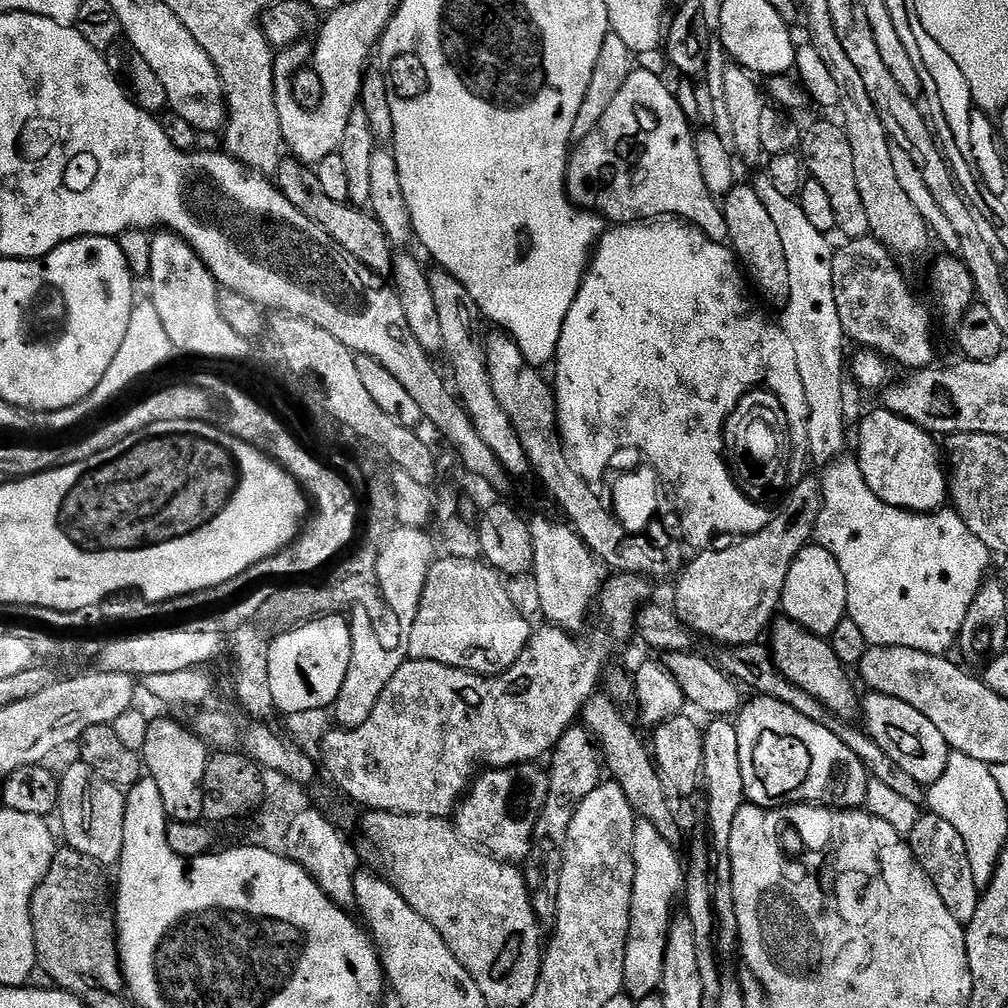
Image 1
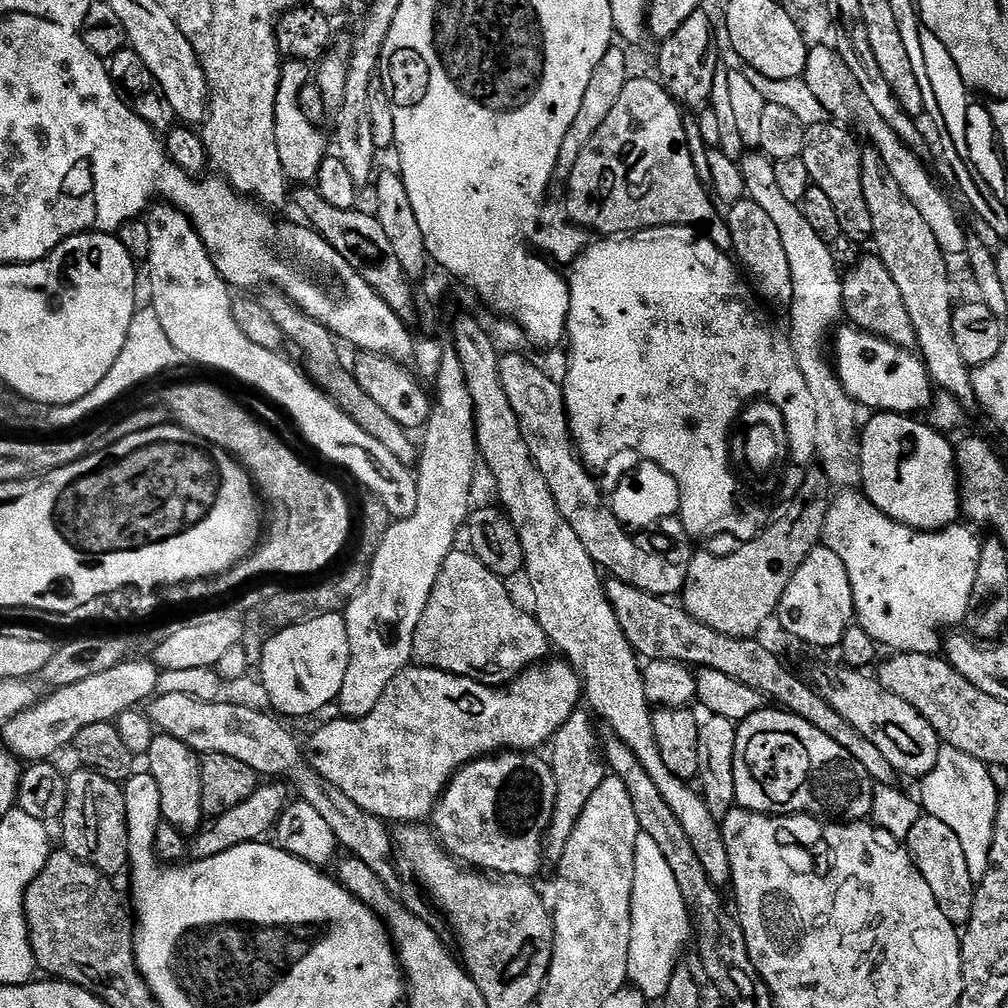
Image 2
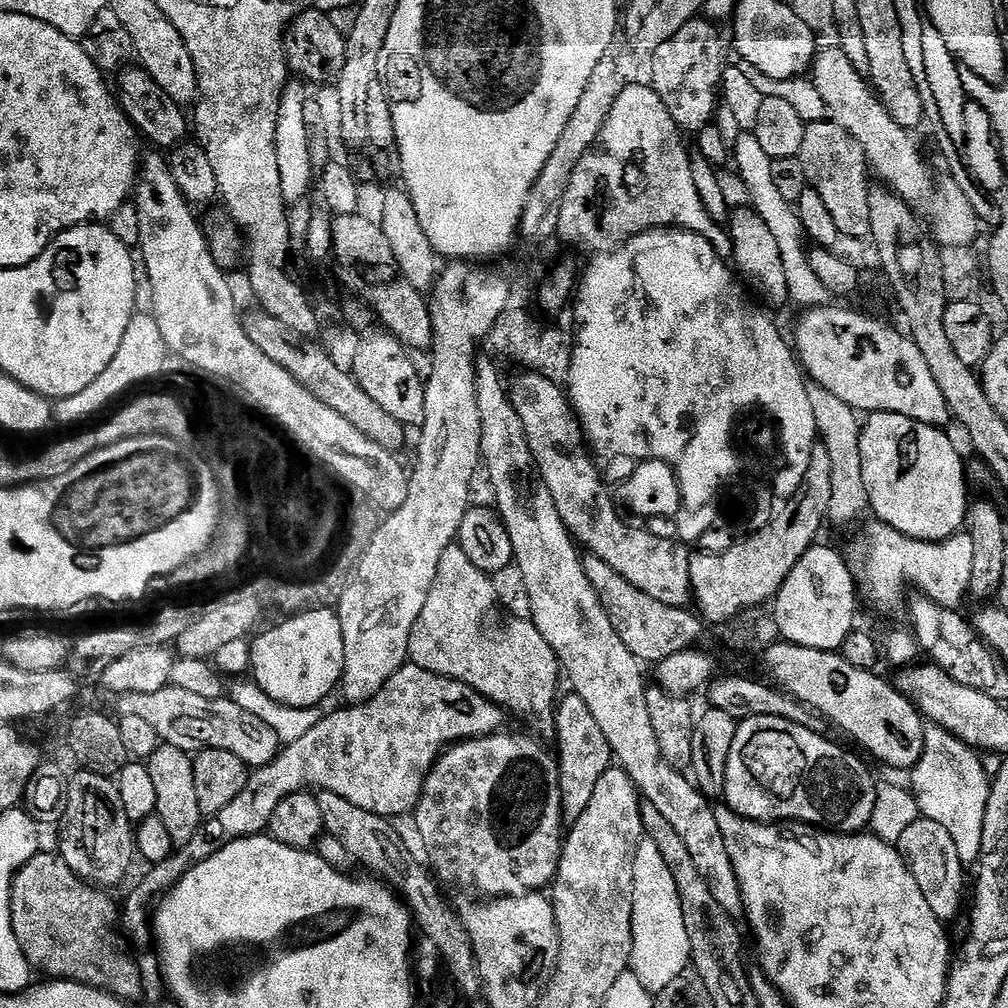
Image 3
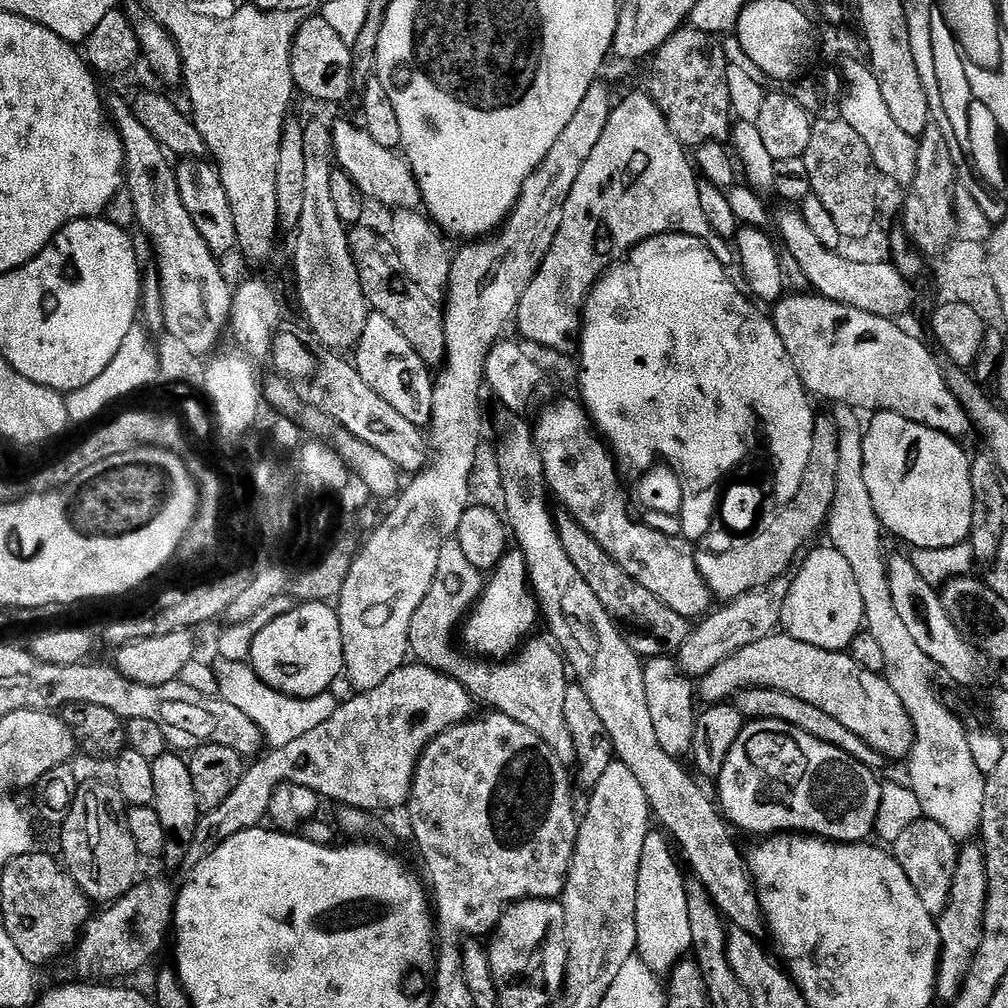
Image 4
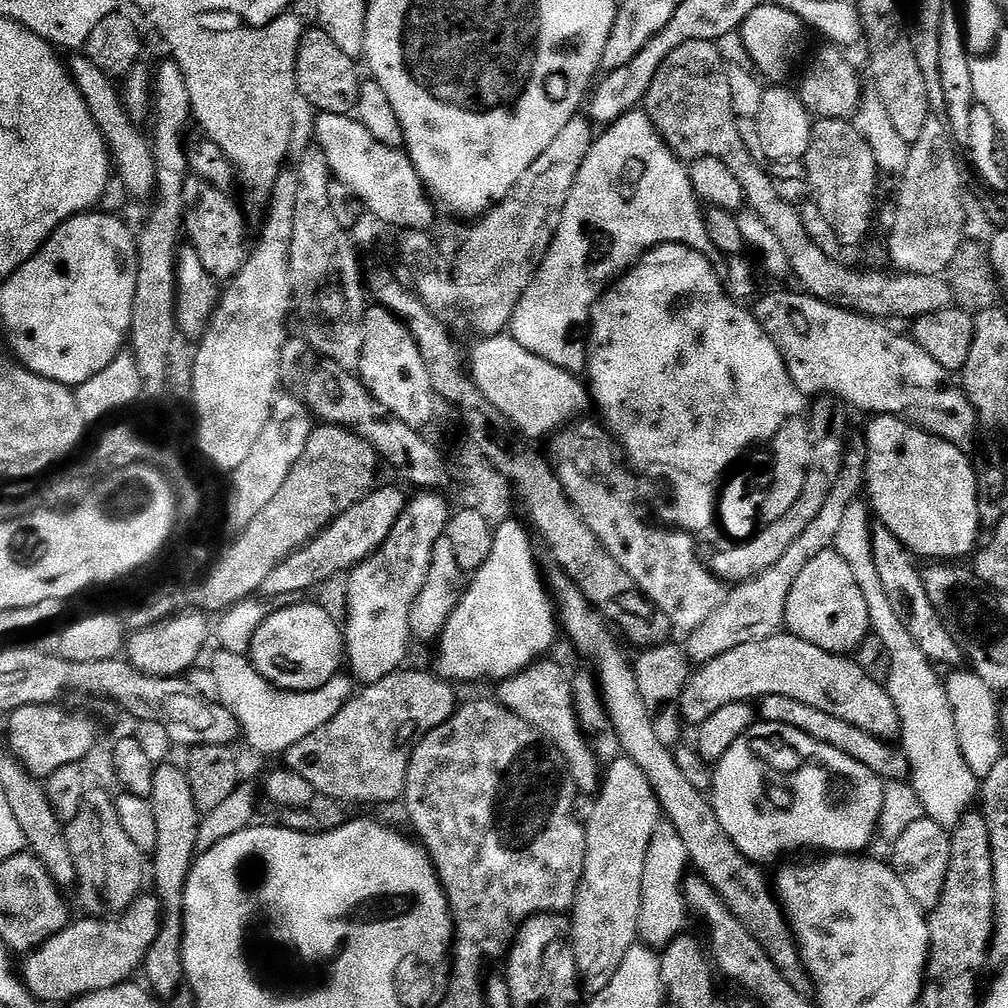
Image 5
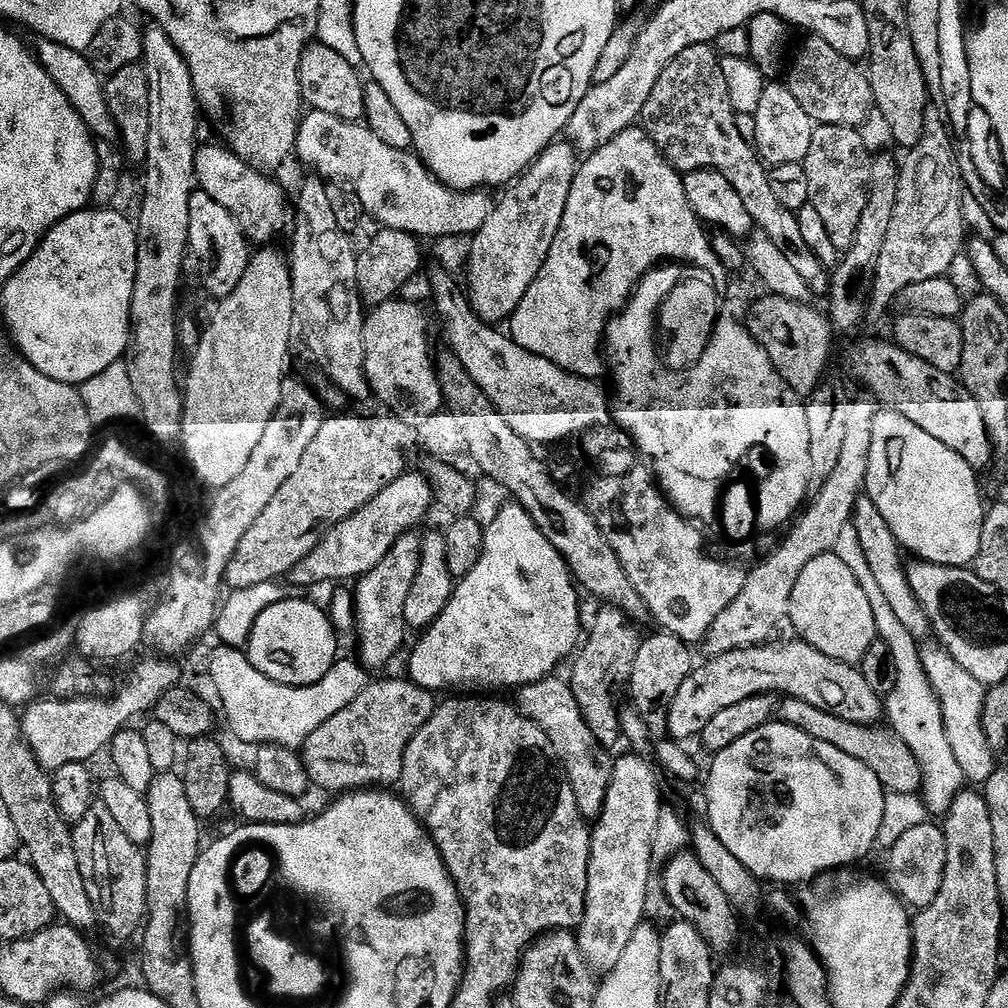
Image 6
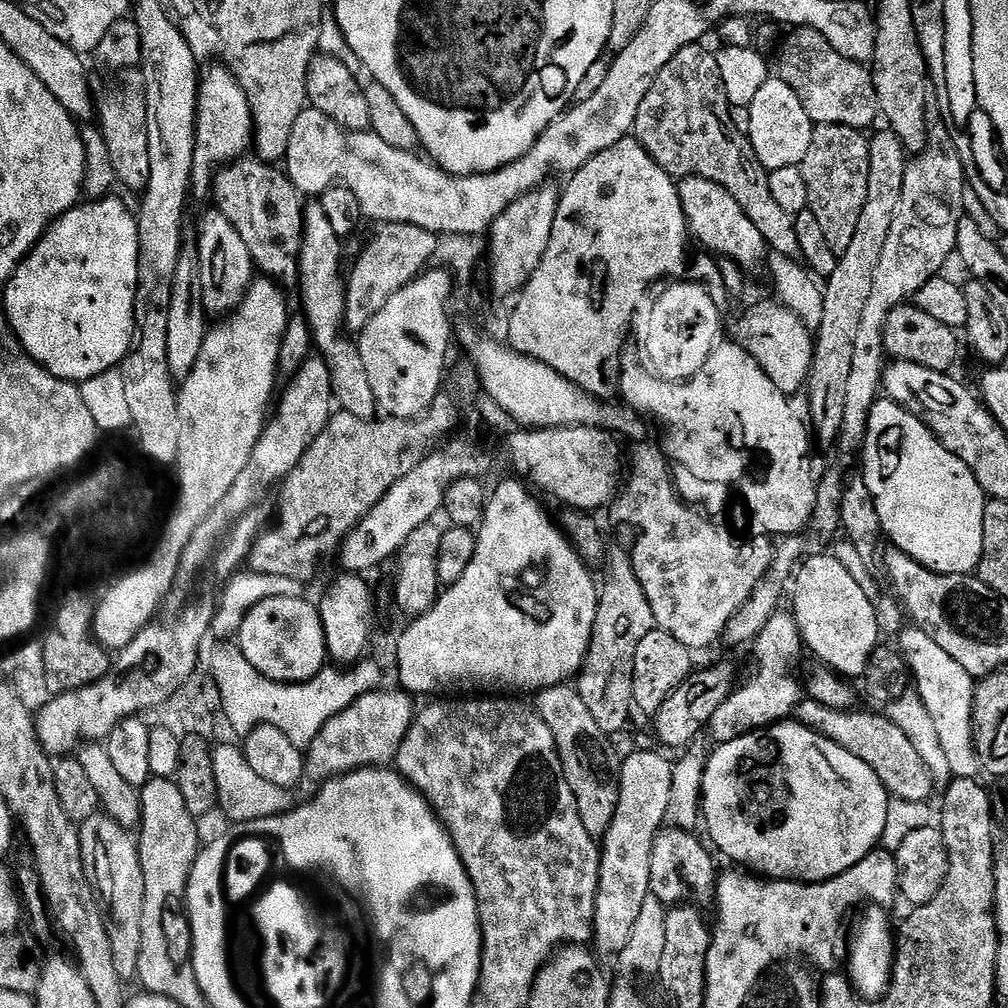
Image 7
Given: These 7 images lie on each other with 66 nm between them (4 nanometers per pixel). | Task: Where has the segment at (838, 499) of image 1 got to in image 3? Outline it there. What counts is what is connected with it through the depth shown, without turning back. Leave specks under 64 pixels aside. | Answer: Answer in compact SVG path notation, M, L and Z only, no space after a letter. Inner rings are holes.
M872 522L868 528L868 545L864 548L864 569L858 572L859 579L862 581L862 588L868 591L868 596L872 599L872 604L880 612L896 612L900 607L905 607L904 587L913 584L917 593L928 596L944 608L955 609L956 603L960 599L969 595L971 586L971 574L973 573L973 543L968 534L957 534L930 542L929 540L915 540L890 526L879 522Z

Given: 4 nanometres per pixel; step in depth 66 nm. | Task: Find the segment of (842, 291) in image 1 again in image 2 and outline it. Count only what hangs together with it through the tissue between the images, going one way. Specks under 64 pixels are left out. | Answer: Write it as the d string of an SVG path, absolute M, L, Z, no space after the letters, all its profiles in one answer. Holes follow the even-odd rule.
M869 254L860 259L848 272L845 271L842 279L844 313L853 327L874 333L901 348L910 350L915 347L916 335L906 314L902 294L878 256Z

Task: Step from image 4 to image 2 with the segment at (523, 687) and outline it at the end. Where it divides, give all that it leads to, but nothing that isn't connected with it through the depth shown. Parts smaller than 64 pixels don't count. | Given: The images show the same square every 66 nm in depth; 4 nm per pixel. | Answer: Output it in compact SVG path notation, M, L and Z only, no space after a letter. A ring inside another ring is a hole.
M453 550L442 562L442 570L438 570L438 582L434 582L426 610L422 610L422 618L418 618L418 626L414 630L412 659L422 668L437 668L455 676L476 680L479 684L507 686L524 669L541 663L549 655L548 636L531 611L523 612L512 601L504 585L507 583L501 577L482 566L480 559L473 556L471 551L460 551Z

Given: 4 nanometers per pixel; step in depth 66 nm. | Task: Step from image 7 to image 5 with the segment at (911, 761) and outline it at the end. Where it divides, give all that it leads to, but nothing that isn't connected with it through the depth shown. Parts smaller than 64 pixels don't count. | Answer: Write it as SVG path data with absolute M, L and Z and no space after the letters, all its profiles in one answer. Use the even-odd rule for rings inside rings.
M783 694L763 696L758 701L758 716L763 723L781 724L790 726L794 730L802 730L802 734L826 746L834 746L834 750L842 750L842 754L854 758L854 762L862 762L866 770L874 770L874 774L885 782L900 782L909 775L908 760L895 743L866 734L864 730L850 726L850 722L842 722L842 718L834 718L834 714L826 714L826 710L814 710L814 706L806 706L806 702L798 702L798 698L786 698Z

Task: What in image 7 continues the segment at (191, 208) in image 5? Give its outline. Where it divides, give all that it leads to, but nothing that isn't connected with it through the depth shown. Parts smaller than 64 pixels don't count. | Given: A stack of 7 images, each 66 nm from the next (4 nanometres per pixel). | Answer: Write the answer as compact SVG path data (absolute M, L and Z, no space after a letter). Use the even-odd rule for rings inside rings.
M211 210L200 220L200 237L196 240L195 255L200 257L200 277L202 278L202 302L204 311L212 318L223 318L236 311L244 292L254 279L254 265L246 242L238 235L238 230L230 226L219 210Z

